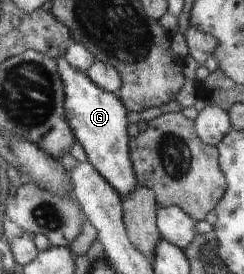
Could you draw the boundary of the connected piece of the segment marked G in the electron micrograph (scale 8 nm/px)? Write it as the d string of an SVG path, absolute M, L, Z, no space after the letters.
M65 56L58 57L55 62L58 65L58 73L64 82L66 94L64 107L75 140L79 141L94 169L121 197L126 197L128 193L134 191L134 187L137 185L129 156L130 138L127 132L129 124L126 118L127 109L118 95L108 93L98 87L86 72L74 69L66 61Z

